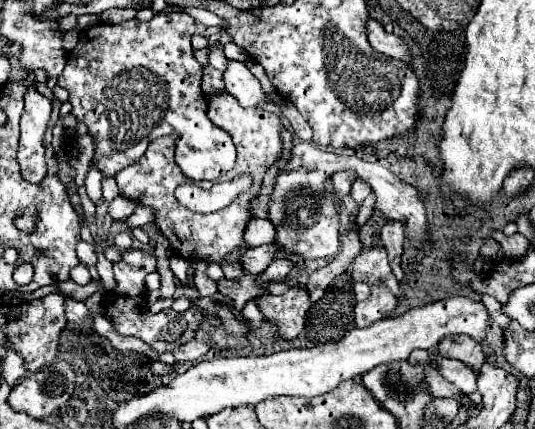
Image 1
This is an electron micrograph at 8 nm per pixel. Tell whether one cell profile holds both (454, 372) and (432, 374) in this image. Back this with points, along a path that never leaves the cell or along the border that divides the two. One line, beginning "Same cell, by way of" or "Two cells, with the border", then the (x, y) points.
Two cells, with the border (440, 371), (451, 384), (454, 384), (463, 392), (463, 395)

